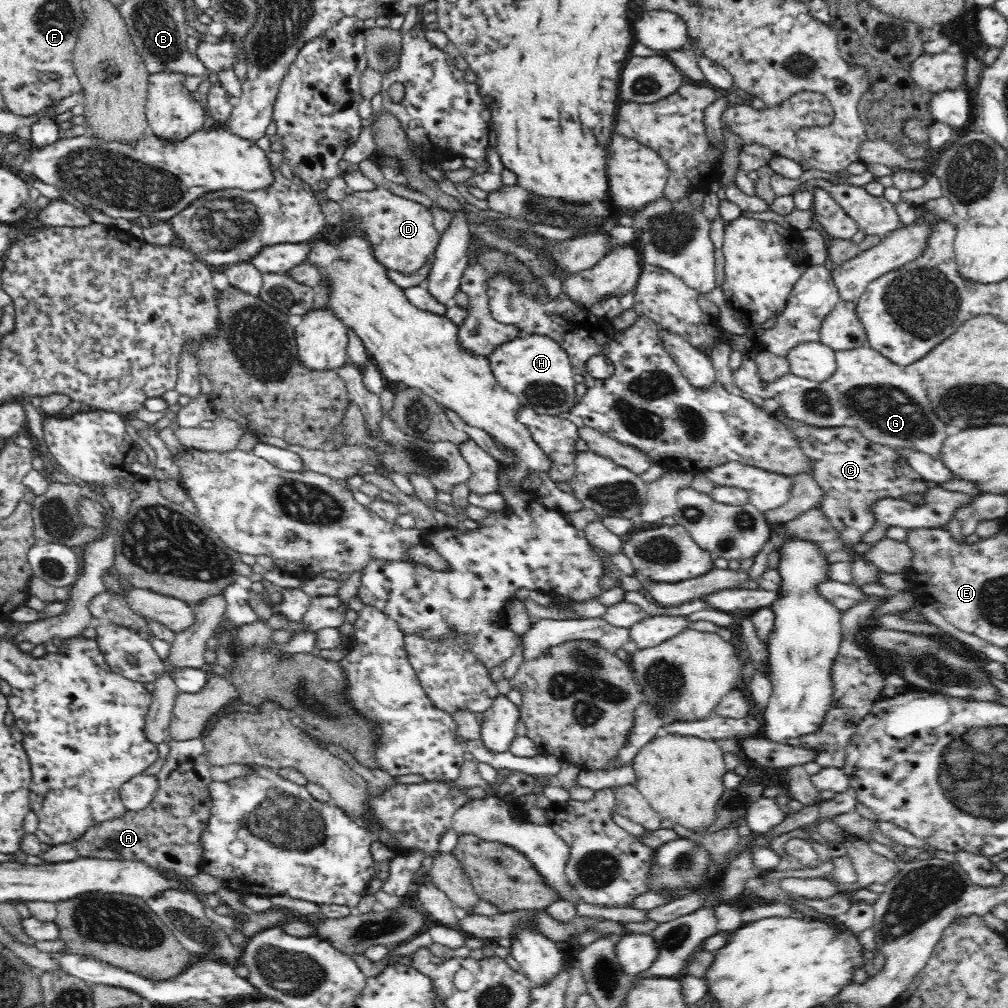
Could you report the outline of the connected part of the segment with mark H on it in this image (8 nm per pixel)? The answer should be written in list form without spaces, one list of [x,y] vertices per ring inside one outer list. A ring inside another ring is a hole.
[[[523,334],[495,346],[486,357],[498,384],[515,394],[525,408],[556,416],[576,406],[575,388],[579,379],[576,370],[568,353],[549,336]]]

